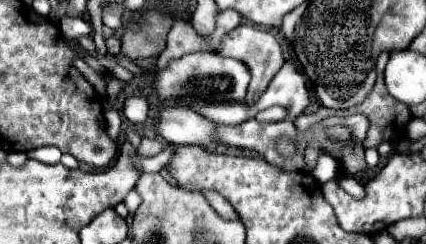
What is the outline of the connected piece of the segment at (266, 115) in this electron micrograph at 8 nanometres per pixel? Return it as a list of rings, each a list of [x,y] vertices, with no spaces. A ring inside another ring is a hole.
[[[274,106],[274,108],[268,108],[264,112],[258,112],[256,118],[260,122],[278,122],[278,120],[284,120],[286,118],[286,110],[280,108],[280,106]]]

